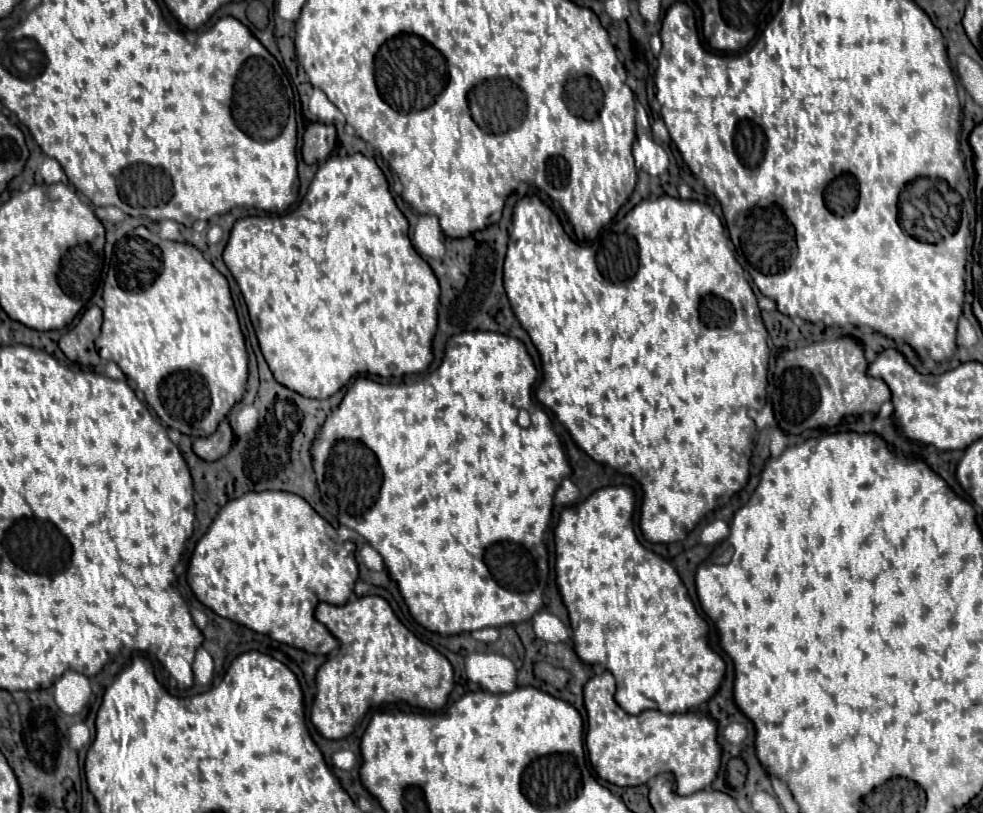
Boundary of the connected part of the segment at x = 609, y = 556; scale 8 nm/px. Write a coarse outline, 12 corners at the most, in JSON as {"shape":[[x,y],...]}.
{"shape":[[629,487],[563,509],[555,575],[583,663],[629,715],[725,673]]}

